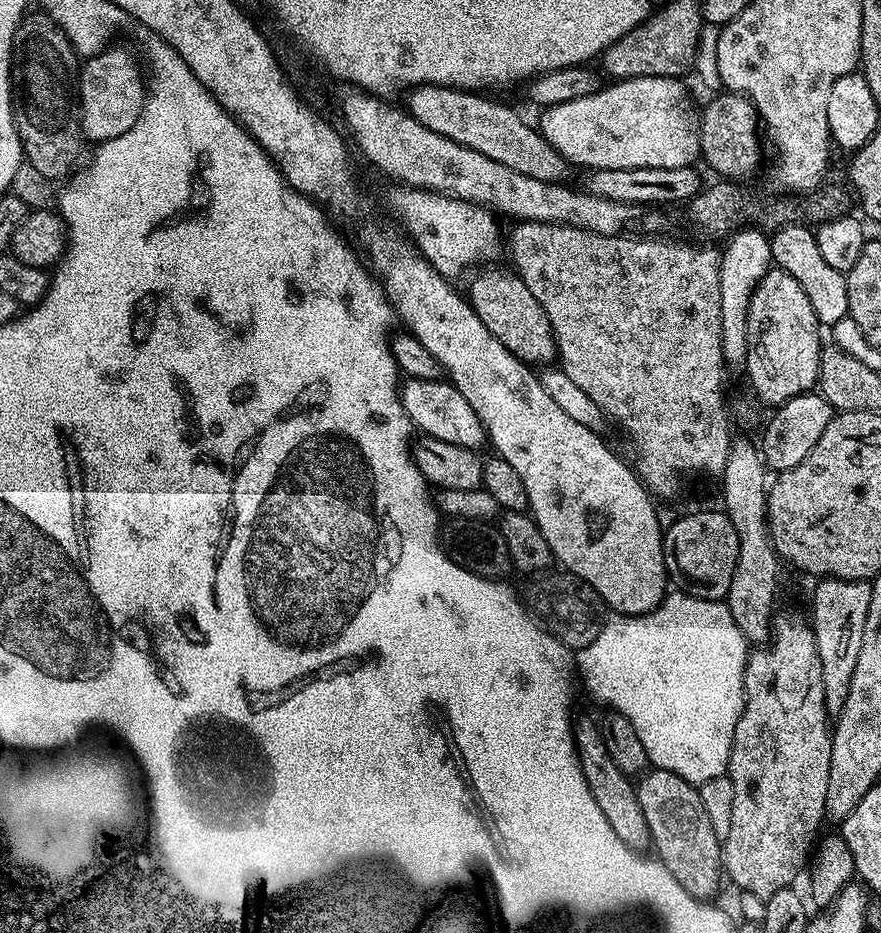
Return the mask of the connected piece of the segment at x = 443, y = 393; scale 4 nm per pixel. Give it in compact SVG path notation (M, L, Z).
M408 378L403 381L399 393L400 401L413 425L423 435L433 436L442 442L450 442L463 448L483 449L486 433L478 414L474 414L474 406L470 406L470 402L466 402L466 398L462 398L460 391L447 379L424 381Z

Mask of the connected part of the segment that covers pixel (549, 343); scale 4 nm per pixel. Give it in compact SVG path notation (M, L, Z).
M484 266L480 272L468 284L466 299L472 308L482 318L486 330L510 350L517 358L529 366L548 366L557 359L556 335L550 326L550 318L546 310L530 294L530 286L526 286L524 279L515 271L507 272L504 268L492 268L496 266Z

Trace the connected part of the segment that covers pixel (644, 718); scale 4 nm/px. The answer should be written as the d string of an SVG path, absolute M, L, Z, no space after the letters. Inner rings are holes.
M672 590L660 601L653 612L645 612L643 616L625 616L616 614L605 623L603 630L590 642L590 646L579 649L576 664L580 667L580 676L584 679L584 688L596 700L601 700L611 711L621 712L634 726L638 738L642 738L642 746L646 746L649 761L662 770L670 770L678 774L686 782L699 786L710 778L725 775L728 768L730 746L733 742L734 726L744 709L744 674L745 662L748 660L750 648L734 618L730 614L727 603L719 600L703 600L688 596L685 592Z

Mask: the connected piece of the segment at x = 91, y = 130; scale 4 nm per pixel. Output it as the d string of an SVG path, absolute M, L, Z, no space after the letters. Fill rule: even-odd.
M109 46L103 52L89 56L79 69L78 111L80 125L89 141L103 142L118 138L138 122L138 114L144 109L146 76L136 60L124 48Z

